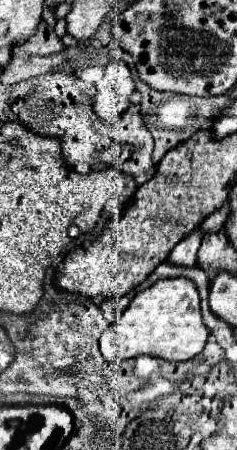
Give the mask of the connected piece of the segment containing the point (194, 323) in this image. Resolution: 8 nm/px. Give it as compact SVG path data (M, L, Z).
M162 279L150 289L140 291L130 307L102 333L102 357L114 365L138 355L160 357L166 361L188 361L202 353L208 339L208 329L202 323L198 289L188 279Z

